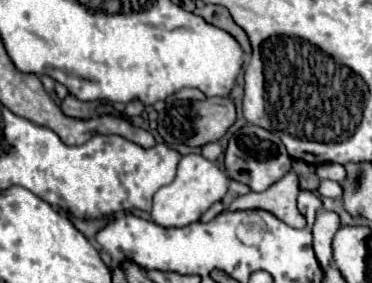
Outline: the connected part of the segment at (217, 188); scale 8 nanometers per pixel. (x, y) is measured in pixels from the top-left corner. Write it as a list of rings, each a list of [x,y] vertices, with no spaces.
[[[188,154],[180,160],[176,178],[154,194],[154,206],[150,216],[156,224],[166,228],[188,226],[196,222],[214,202],[222,200],[226,190],[228,190],[228,176],[214,162],[206,160],[200,154]]]

